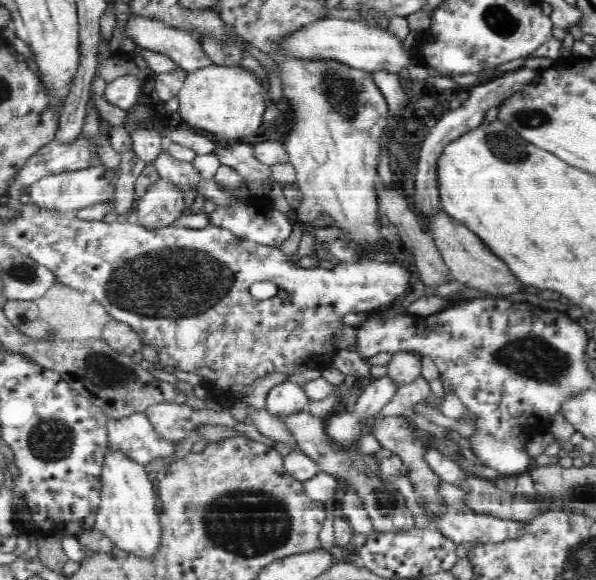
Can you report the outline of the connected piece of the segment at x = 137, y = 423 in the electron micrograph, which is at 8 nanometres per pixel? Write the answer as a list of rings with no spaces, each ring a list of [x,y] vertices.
[[[133,412],[121,419],[108,418],[109,451],[122,451],[139,464],[173,455],[177,445],[162,437],[149,421],[146,412]]]

